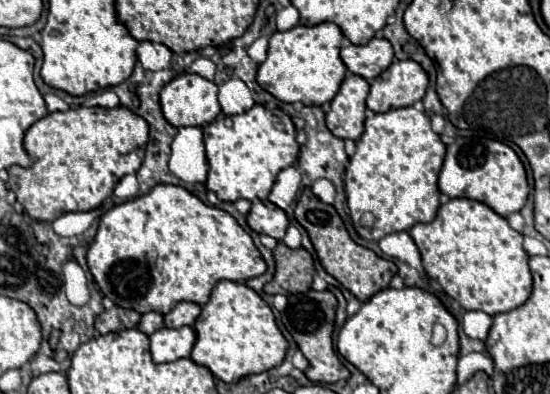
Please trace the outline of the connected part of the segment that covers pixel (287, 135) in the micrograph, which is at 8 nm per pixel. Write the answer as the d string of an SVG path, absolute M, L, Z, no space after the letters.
M253 105L243 115L233 117L233 127L225 127L223 118L215 119L203 127L203 141L207 149L209 173L207 189L221 201L237 199L267 199L277 173L295 163L299 145L295 141L295 125L281 109L265 109Z

